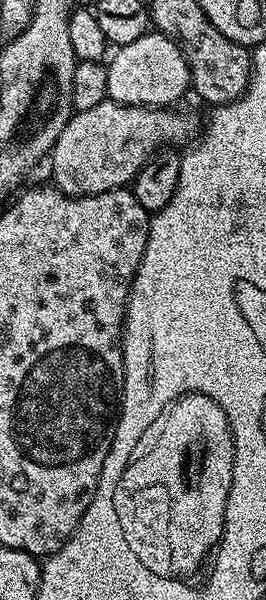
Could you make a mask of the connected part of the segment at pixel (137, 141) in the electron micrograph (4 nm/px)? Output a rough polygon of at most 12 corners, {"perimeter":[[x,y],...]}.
{"perimeter":[[178,109],[74,111],[48,156],[77,197],[133,184],[195,134]]}

